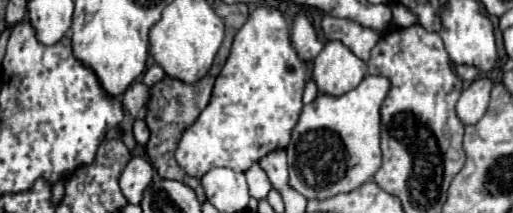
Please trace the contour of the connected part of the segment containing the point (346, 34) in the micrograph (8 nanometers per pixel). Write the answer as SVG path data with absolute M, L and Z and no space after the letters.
M323 17L321 31L325 35L325 41L341 41L345 47L349 47L365 63L369 61L371 49L379 41L379 35L375 31L371 31L355 21L349 21L349 19Z

